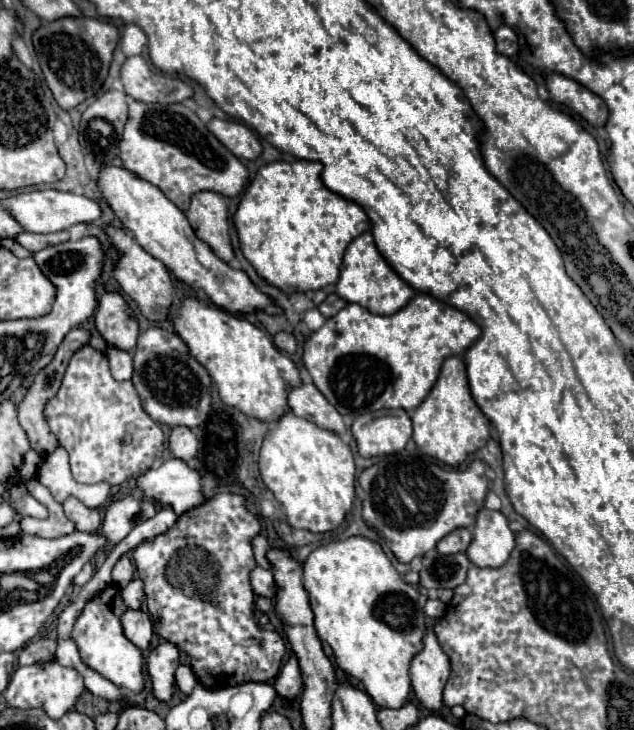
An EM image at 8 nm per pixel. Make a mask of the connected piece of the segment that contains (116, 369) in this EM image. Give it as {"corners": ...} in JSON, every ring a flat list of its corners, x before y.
{"corners":[[107,347,105,351,109,365,111,365,111,373,115,379,129,379,131,377,131,367,133,367,133,359,127,351,117,349,117,347]]}

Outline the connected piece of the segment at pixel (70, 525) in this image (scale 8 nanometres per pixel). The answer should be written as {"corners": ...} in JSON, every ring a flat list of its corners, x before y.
{"corners":[[57,503,57,513,49,513,49,517,43,519,43,521,33,519,33,517,23,517,21,519,21,529,23,529,23,533,35,535,35,537,57,539,57,537,73,533,75,523,65,517,61,503]]}

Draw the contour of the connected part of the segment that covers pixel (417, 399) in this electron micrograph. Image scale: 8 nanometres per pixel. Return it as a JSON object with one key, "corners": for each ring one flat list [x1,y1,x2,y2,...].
{"corners":[[417,293,401,311,387,317,373,315,361,305,349,303,307,337,303,345,303,365,307,367,315,387,341,415,349,413,349,407,355,413,373,413,379,409,405,409,407,413,413,413,413,409,417,409,417,405,427,397,433,381,437,381,445,357,463,355,479,335,479,325,475,325,465,313,423,293]]}

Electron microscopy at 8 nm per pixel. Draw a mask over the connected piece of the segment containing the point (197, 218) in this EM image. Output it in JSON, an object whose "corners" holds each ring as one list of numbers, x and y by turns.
{"corners":[[199,191,197,195,191,197,191,205,185,215,197,237,205,241,219,259,223,261,233,259,226,197,215,191]]}

